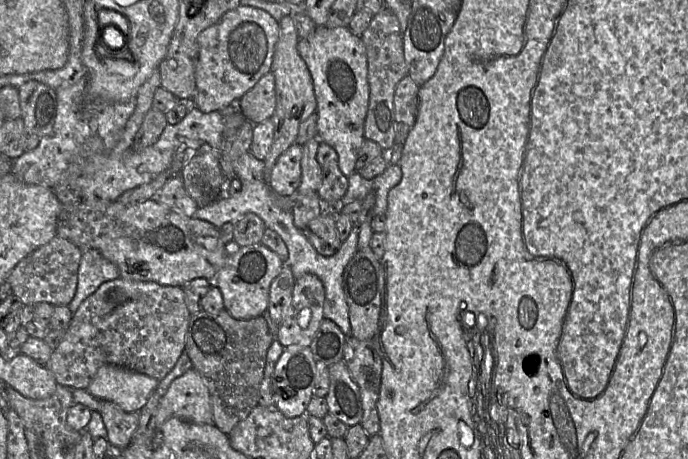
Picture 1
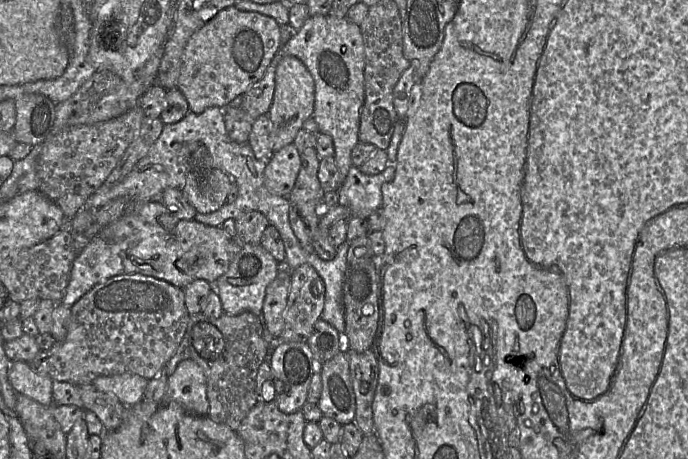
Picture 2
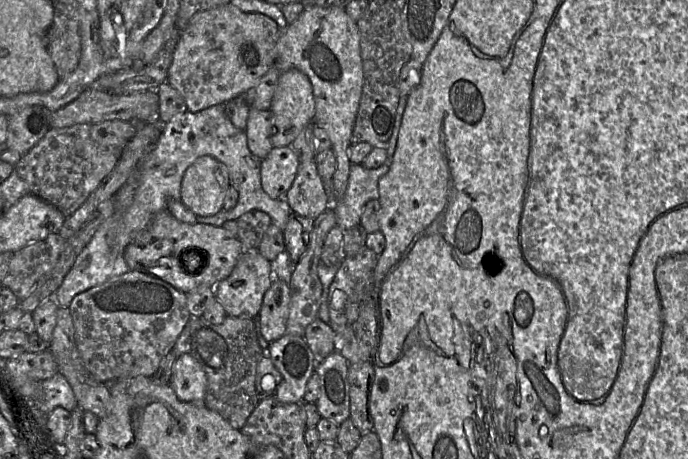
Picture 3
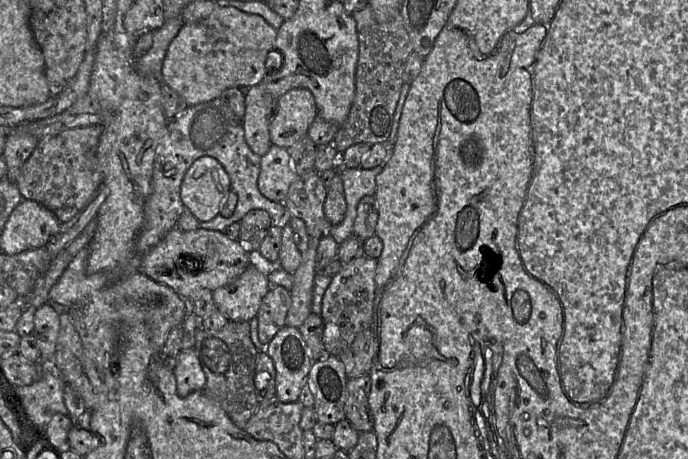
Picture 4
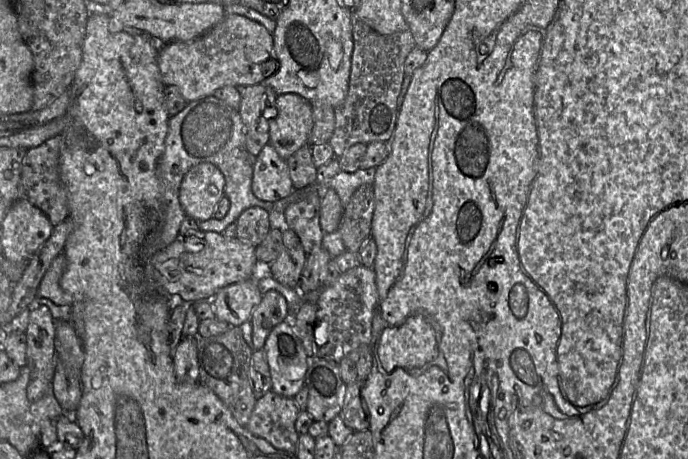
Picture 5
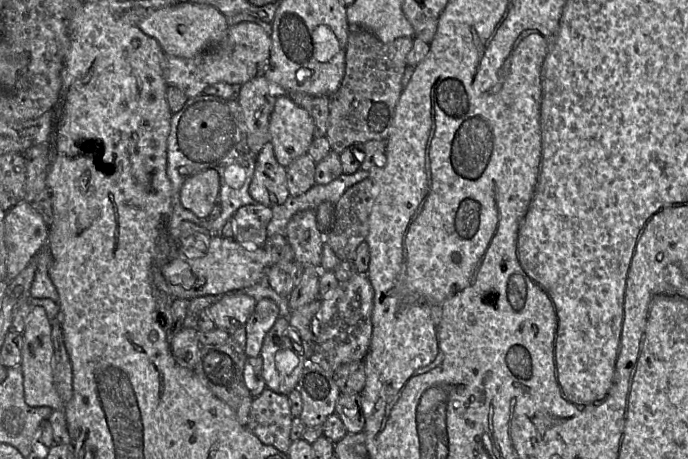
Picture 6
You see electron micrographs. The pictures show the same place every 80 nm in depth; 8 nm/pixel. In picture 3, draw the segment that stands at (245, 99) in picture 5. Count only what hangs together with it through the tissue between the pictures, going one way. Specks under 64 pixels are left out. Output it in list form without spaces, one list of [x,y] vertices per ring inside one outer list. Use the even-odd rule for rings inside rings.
[[[249,108],[245,134],[249,150],[260,159],[264,159],[273,148],[269,130],[272,123],[270,110]]]

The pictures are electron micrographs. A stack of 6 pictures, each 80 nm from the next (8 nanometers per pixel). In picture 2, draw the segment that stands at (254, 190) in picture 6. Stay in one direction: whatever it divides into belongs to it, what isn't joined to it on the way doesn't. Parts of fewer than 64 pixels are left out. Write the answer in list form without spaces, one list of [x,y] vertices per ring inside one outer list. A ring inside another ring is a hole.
[[[293,143],[274,152],[266,162],[264,184],[277,196],[288,197],[301,167],[300,152]]]

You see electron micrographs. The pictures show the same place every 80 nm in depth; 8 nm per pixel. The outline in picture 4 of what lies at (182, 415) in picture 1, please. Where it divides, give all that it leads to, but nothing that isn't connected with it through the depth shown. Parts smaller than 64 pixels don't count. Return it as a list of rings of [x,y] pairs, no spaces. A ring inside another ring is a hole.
[[[194,348],[181,349],[173,371],[180,397],[186,397],[205,388],[206,377]]]

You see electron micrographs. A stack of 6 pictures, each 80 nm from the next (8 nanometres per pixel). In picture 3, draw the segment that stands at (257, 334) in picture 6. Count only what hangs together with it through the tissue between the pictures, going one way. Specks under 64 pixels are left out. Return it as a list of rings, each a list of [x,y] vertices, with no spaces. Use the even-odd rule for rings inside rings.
[[[274,279],[263,296],[258,314],[261,334],[268,343],[286,334],[289,305],[289,284],[285,281]]]

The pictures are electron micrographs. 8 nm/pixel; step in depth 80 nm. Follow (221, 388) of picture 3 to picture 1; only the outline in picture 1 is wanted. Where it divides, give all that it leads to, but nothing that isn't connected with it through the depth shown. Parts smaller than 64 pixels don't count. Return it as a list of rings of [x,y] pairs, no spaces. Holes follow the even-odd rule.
[[[226,309],[216,314],[201,310],[190,315],[184,351],[208,388],[213,424],[223,433],[228,435],[258,405],[266,355],[274,338],[262,315],[235,319]]]

